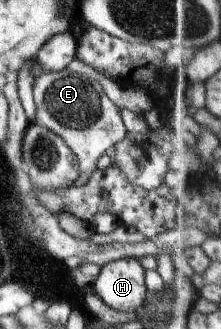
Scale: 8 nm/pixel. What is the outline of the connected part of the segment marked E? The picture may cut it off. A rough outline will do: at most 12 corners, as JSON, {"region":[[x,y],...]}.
{"region":[[91,76],[34,81],[37,123],[74,151],[79,176],[126,138],[125,114]]}

